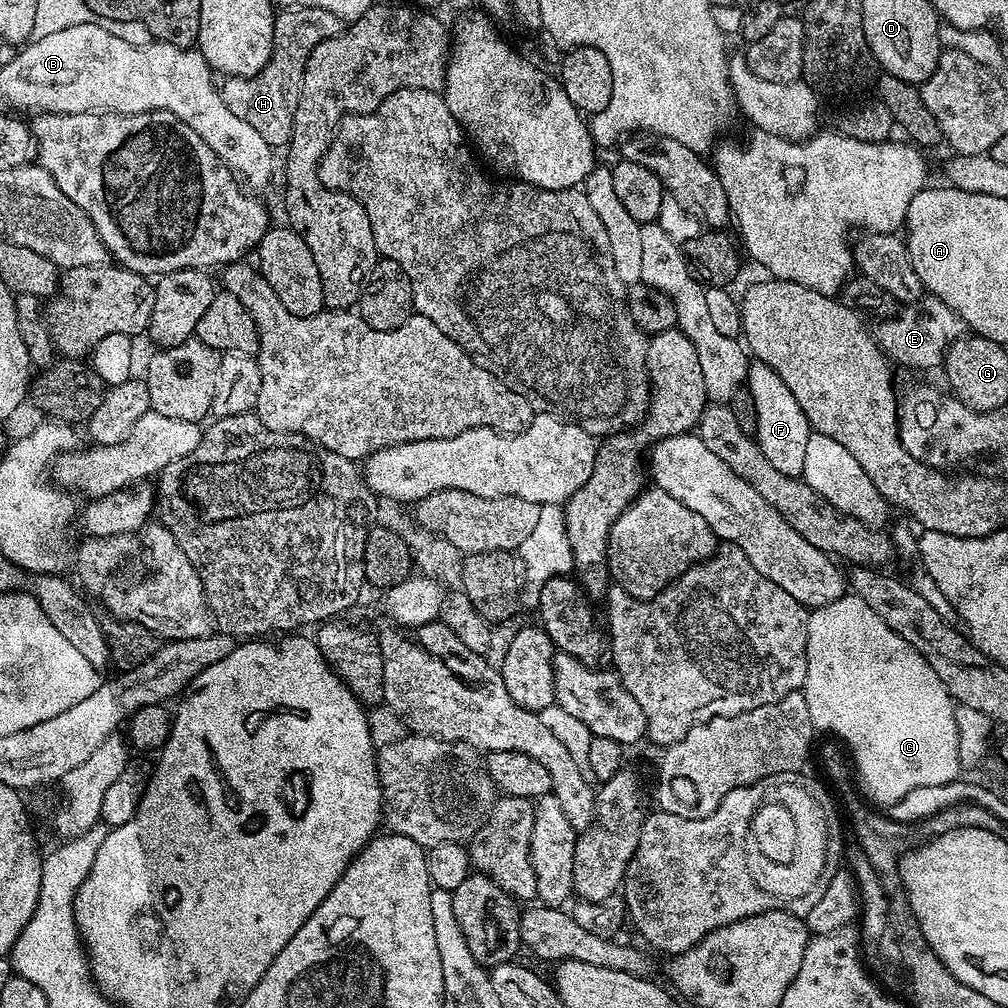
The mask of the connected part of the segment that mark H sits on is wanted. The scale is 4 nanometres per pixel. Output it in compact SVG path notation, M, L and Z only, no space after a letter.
M289 8L277 11L274 22L274 42L272 53L266 66L256 76L229 76L219 81L218 87L222 102L231 110L236 117L242 118L266 138L266 142L273 146L287 145L288 139L292 136L294 126L294 110L298 106L298 90L302 86L302 74L306 70L306 62L310 58L310 50L318 46L318 42L326 42L326 38L334 38L343 32L346 27L345 21L338 18L338 14L330 14L330 10L321 8Z

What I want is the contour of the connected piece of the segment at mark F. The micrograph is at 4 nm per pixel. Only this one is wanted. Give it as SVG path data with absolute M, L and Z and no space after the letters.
M749 363L746 387L750 398L754 398L756 411L754 439L762 454L766 454L774 470L779 470L787 476L803 477L806 466L806 442L814 433L808 424L806 414L802 414L802 406L798 406L794 394L786 390L786 382L782 382L782 378L778 378L778 374L774 374L774 370L765 364Z

